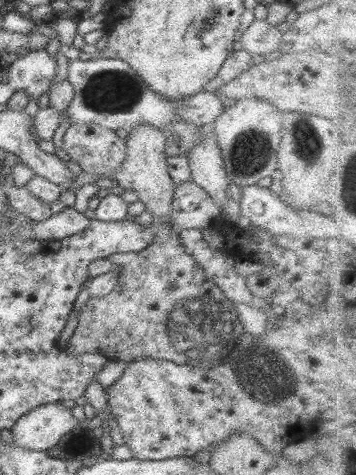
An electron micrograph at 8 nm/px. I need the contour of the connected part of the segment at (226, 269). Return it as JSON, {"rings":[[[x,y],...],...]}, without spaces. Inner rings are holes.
{"rings":[[[186,229],[180,237],[187,255],[191,255],[197,261],[197,265],[203,269],[205,279],[211,284],[215,283],[228,300],[249,304],[265,313],[269,310],[270,305],[265,299],[249,293],[245,277],[234,270],[234,259],[209,247],[201,238],[200,230]]]}

